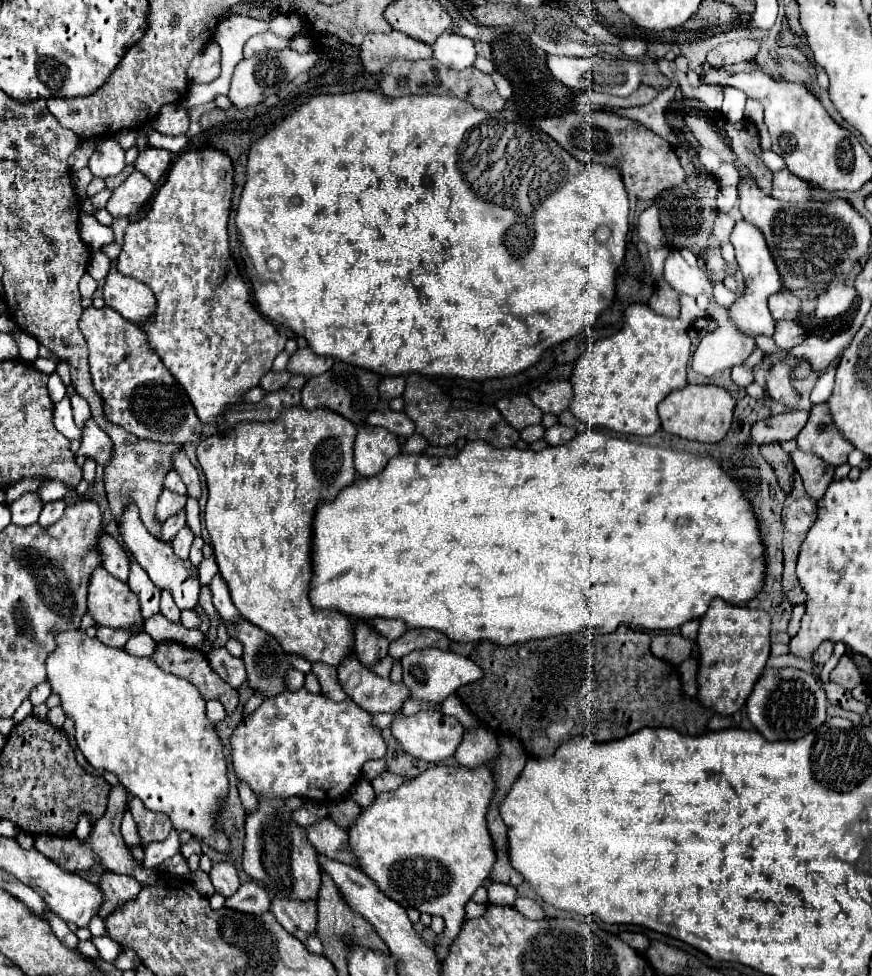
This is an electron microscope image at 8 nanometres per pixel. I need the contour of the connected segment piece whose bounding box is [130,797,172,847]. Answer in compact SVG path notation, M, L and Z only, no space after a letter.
M138 797L130 799L130 811L132 817L138 825L138 837L140 837L140 847L146 847L154 841L164 841L170 835L172 821L166 813L150 811Z

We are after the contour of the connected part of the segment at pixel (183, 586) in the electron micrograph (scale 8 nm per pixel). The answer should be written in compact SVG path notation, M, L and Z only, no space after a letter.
M136 503L126 505L120 521L118 521L118 531L124 539L124 543L128 545L130 553L136 557L136 561L140 563L140 567L150 575L150 579L154 581L154 585L158 585L160 589L168 589L174 597L174 603L178 605L180 611L184 609L194 609L198 605L198 593L200 593L200 585L198 585L198 569L190 565L190 561L182 561L176 559L172 545L170 543L158 543L158 539L154 535L148 533L148 529L144 527L144 523L140 521Z

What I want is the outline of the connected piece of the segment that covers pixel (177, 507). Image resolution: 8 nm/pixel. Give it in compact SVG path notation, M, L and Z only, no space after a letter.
M168 489L162 491L160 495L160 501L156 505L156 519L158 521L166 521L168 517L180 513L186 505L186 497L184 495L178 495L178 493L172 493Z

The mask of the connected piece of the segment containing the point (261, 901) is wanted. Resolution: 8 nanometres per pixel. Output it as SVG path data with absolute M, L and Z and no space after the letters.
M248 881L248 883L242 883L232 897L226 899L226 905L242 913L260 915L270 909L270 899L268 899L268 893L258 883Z

